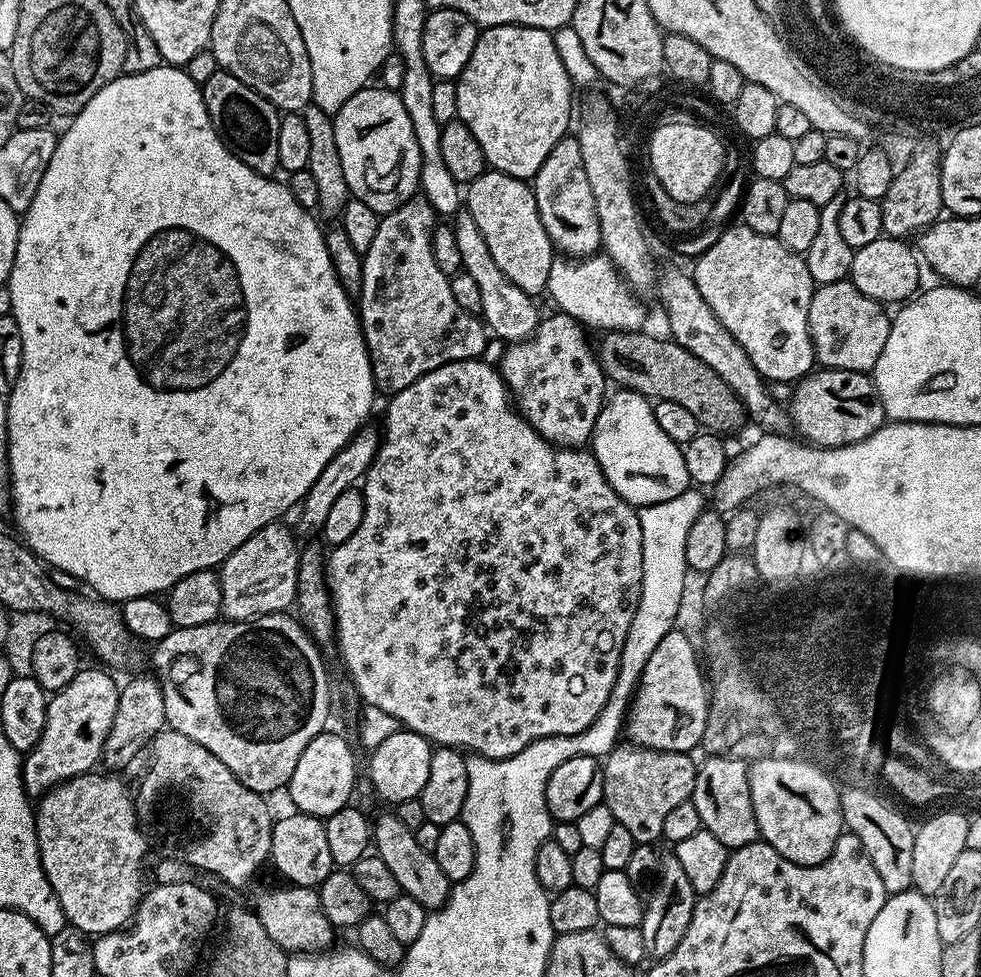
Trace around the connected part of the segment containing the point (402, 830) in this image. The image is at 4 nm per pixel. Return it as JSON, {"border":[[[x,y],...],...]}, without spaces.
{"border":[[[388,810],[381,814],[372,824],[372,844],[375,855],[382,858],[394,873],[401,893],[414,898],[414,902],[422,902],[429,910],[440,908],[447,902],[450,891],[450,881],[438,866],[438,862],[430,852],[418,846],[416,834],[411,832],[403,822],[398,822],[395,811]]]}

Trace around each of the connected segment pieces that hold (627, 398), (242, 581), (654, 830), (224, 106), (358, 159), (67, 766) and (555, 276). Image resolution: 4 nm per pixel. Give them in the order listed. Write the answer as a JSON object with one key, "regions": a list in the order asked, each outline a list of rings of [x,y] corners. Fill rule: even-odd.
{"regions":[[[[620,388],[611,393],[610,399],[598,414],[598,422],[592,431],[590,451],[595,456],[598,466],[602,466],[602,474],[610,486],[630,505],[637,509],[645,508],[658,502],[670,502],[670,498],[678,498],[692,484],[690,474],[686,470],[686,458],[681,445],[676,444],[658,426],[658,418],[654,418],[654,404],[649,397],[643,396],[629,388]]],[[[284,522],[262,526],[238,550],[234,550],[219,565],[222,586],[222,612],[229,620],[252,620],[271,612],[282,612],[293,607],[296,599],[298,566],[301,549],[296,548],[298,536]]],[[[631,742],[617,743],[612,753],[603,757],[604,798],[602,803],[610,806],[610,814],[614,814],[618,824],[626,826],[626,830],[630,830],[630,834],[636,839],[637,844],[655,845],[662,837],[662,825],[666,823],[667,816],[681,802],[691,800],[698,767],[697,761],[692,761],[692,758],[687,752],[650,750]]],[[[217,70],[202,86],[206,110],[220,141],[239,160],[246,162],[250,170],[263,176],[272,176],[280,168],[278,162],[278,126],[281,113],[262,94],[258,94],[246,82],[234,78],[234,74]]],[[[365,86],[334,113],[334,138],[338,142],[338,154],[342,158],[342,174],[346,174],[346,186],[355,199],[366,202],[370,210],[387,214],[398,210],[413,196],[420,186],[420,151],[418,138],[414,138],[414,126],[410,126],[410,114],[402,106],[399,92],[391,92],[383,86]]],[[[81,667],[68,685],[49,699],[46,730],[42,730],[38,746],[31,748],[22,760],[24,789],[29,797],[39,798],[70,778],[93,771],[96,763],[101,763],[104,743],[118,710],[121,685],[116,684],[110,673],[103,672],[108,670],[100,668]]],[[[595,254],[579,262],[572,258],[553,259],[546,292],[552,295],[559,311],[579,324],[600,328],[601,333],[639,332],[645,327],[644,308],[636,301],[639,300],[637,293],[624,283],[609,256]]]]}

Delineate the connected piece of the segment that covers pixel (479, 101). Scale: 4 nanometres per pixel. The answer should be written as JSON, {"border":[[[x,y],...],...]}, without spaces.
{"border":[[[521,24],[484,28],[476,40],[474,54],[470,54],[470,62],[466,62],[456,80],[456,89],[458,118],[470,126],[470,134],[478,138],[478,146],[482,146],[489,169],[525,182],[531,181],[550,150],[557,146],[560,139],[569,135],[574,85],[559,57],[553,33],[547,28],[531,28]]]}

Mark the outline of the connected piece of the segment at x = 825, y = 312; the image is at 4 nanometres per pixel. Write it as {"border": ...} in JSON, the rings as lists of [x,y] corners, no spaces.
{"border":[[[851,279],[819,285],[812,293],[810,314],[808,315],[808,333],[814,346],[816,364],[820,368],[871,373],[872,368],[878,362],[878,354],[882,354],[882,346],[886,346],[886,338],[890,334],[892,325],[889,313],[884,312],[887,312],[885,305],[862,294],[862,290],[858,290],[852,285]]]}

